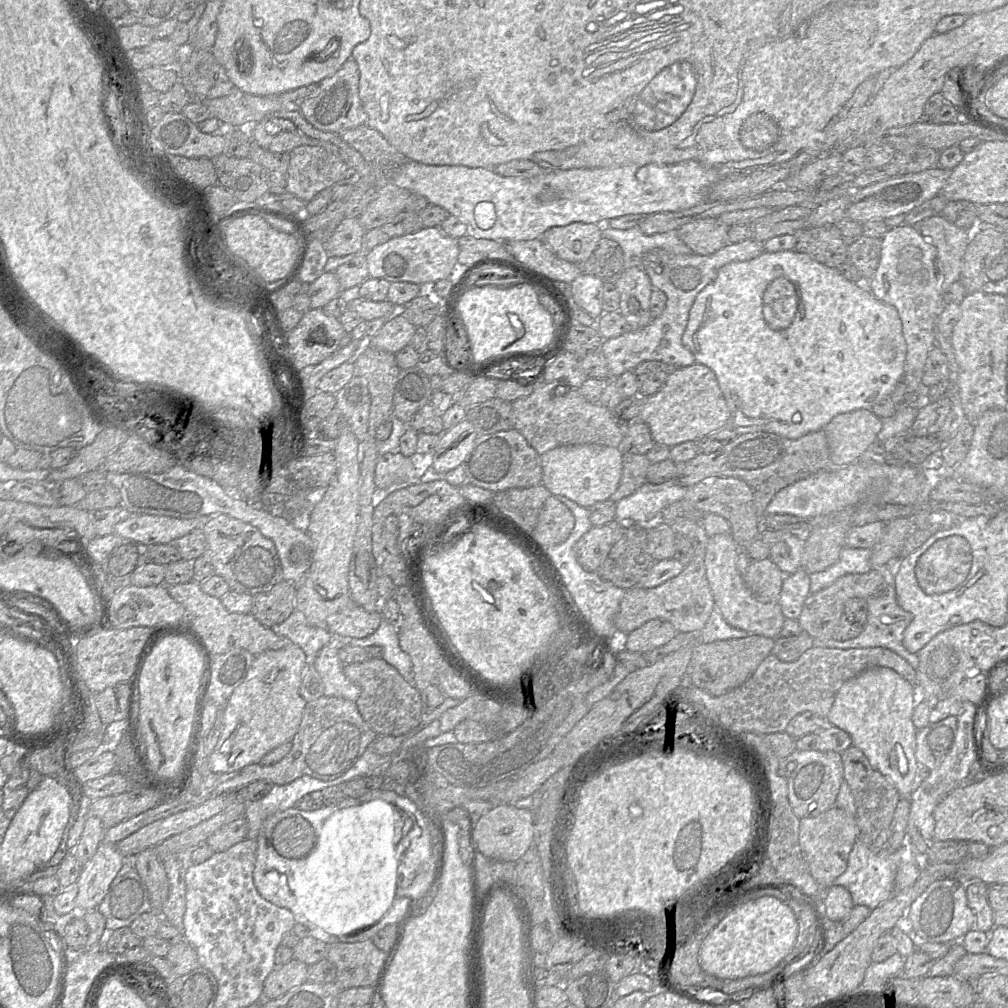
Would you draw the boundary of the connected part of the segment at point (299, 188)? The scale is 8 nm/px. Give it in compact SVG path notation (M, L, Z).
M302 145L289 153L287 190L305 204L320 191L345 179L344 161L319 146Z

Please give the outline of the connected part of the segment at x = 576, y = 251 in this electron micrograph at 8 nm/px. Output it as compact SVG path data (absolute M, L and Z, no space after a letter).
M574 222L552 227L540 239L559 258L578 264L592 255L602 237L602 225Z

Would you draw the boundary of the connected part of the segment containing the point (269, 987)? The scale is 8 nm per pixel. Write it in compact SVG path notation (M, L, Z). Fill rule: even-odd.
M295 958L275 968L263 984L263 1000L277 999L307 981L308 965Z

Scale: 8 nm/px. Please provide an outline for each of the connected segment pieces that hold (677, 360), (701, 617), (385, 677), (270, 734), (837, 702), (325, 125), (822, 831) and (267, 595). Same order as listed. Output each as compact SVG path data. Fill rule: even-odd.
M748 239L726 246L708 256L692 254L674 254L661 248L647 252L641 267L650 278L654 289L663 291L667 297L663 312L645 327L631 329L618 337L605 339L600 345L600 352L605 357L610 377L619 377L645 361L661 361L674 368L687 367L695 363L694 355L684 346L682 335L686 329L689 311L696 296L713 282L724 265L735 261L747 261L759 256L764 251L763 243Z
M676 519L670 522L674 531L689 539L693 547L690 563L676 577L654 588L633 587L626 590L619 611L614 616L614 625L619 636L626 636L649 620L661 619L670 622L679 633L701 632L712 610L714 598L706 577L705 555L709 537L699 521Z
M383 658L344 665L344 674L360 687L361 694L355 703L363 720L378 736L406 735L420 725L423 706L418 690Z
M294 643L282 649L268 650L254 656L244 680L234 689L223 706L223 729L209 757L209 768L212 773L234 772L247 765L258 763L265 754L274 748L285 742L292 742L307 704L300 695L300 685L303 669L310 660L306 653Z
M872 667L839 688L826 717L828 724L850 735L852 744L863 752L873 769L895 786L901 798L910 799L917 771L917 729L912 722L912 714L918 697L916 686L894 670Z
M348 59L333 75L319 83L317 92L302 100L297 109L315 128L341 134L367 123L367 114L362 106L359 92L359 69L355 60Z
M835 806L818 816L800 819L800 848L809 866L810 874L822 887L828 888L834 885L834 880L845 872L849 854L859 834L856 817Z
M281 581L270 590L253 596L251 614L264 626L273 627L285 621L295 610L296 585Z

